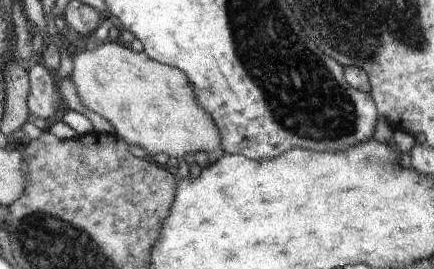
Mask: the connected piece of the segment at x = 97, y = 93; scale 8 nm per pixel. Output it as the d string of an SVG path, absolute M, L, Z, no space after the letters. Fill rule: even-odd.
M109 42L97 46L93 51L71 54L73 71L70 74L77 88L79 101L91 111L98 113L115 128L117 136L127 143L142 147L152 158L157 153L166 153L167 157L183 160L191 155L205 152L212 162L221 159L225 154L221 145L221 134L216 123L197 101L192 83L178 67L168 66L152 60L145 52L135 52L124 42Z

